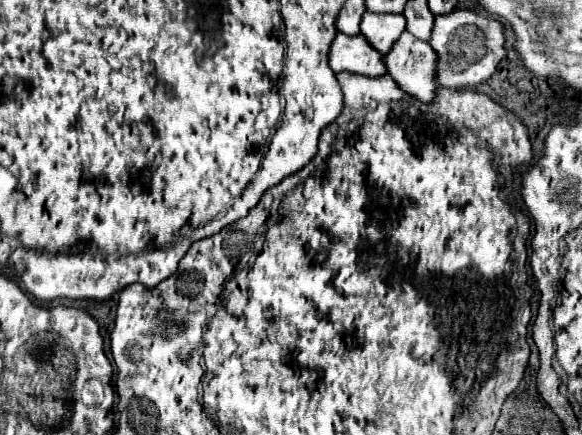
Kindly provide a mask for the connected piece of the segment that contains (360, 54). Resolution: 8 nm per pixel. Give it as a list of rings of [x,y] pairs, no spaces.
[[[338,32],[330,46],[328,64],[334,72],[348,70],[362,76],[386,76],[386,62],[382,62],[382,58],[386,56],[374,50],[362,34],[346,36]]]

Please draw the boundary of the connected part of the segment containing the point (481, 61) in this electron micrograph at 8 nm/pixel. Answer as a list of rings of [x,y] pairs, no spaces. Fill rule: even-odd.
[[[456,8],[450,14],[436,16],[430,38],[432,48],[438,52],[438,84],[442,88],[466,88],[486,82],[498,64],[506,58],[504,26],[494,18],[484,18],[472,10]]]

